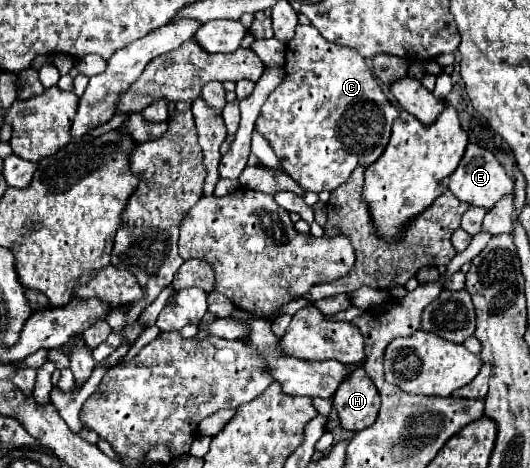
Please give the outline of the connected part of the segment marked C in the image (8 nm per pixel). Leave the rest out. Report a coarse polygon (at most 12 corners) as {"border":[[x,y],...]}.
{"border":[[311,23],[255,127],[305,191],[387,147],[399,109]]}

